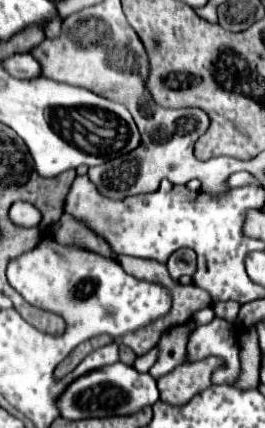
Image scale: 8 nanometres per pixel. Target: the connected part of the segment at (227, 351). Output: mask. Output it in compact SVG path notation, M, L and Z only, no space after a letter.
M216 317L212 323L200 325L192 331L186 347L186 359L198 361L208 355L218 355L226 361L222 369L214 371L212 383L234 385L240 377L240 353L236 329L228 321Z

